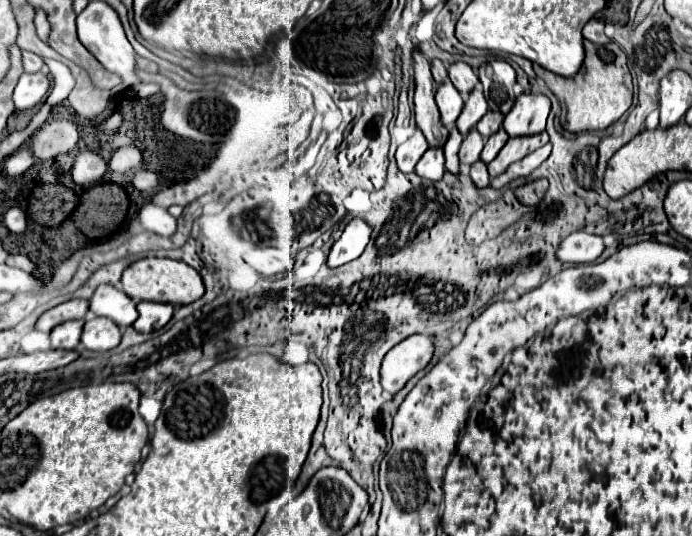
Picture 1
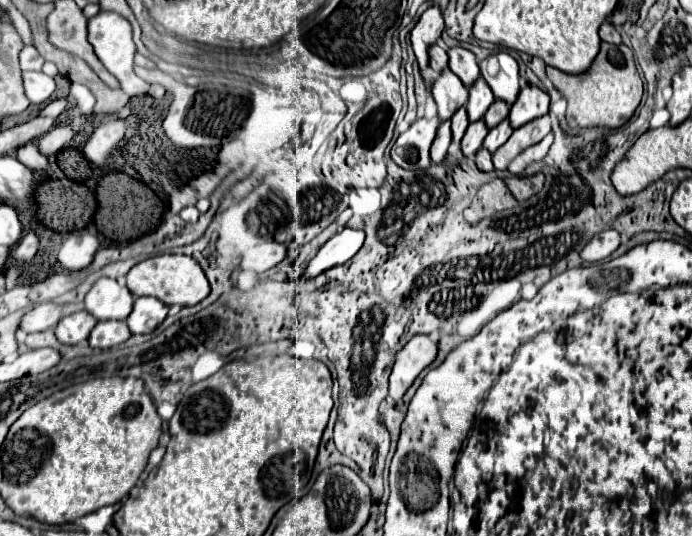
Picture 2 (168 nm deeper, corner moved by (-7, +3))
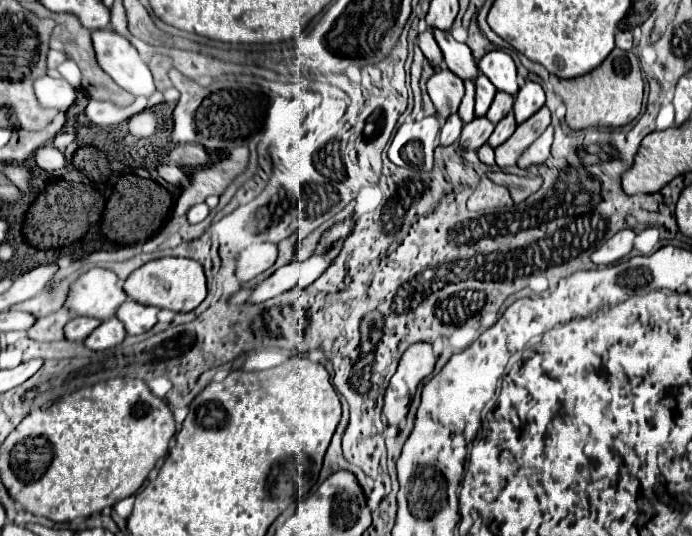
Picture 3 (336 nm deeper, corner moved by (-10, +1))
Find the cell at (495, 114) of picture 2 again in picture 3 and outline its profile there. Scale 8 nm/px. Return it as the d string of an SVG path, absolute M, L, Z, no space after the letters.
M497 92L495 94L495 100L487 112L487 118L497 124L501 118L505 118L509 112L513 110L513 96L511 94L505 94L505 92Z

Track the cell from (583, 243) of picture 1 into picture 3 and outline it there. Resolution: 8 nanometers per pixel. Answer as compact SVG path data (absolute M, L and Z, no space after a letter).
M619 230L613 238L609 238L599 250L595 250L591 254L593 264L599 264L599 266L615 264L617 260L621 260L623 256L627 256L631 252L633 238L635 238L633 230Z

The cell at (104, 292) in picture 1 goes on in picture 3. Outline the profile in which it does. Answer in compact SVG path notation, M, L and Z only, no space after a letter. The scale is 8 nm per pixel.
M93 268L73 282L67 308L73 308L79 316L107 320L117 314L119 306L127 300L119 278L105 268Z

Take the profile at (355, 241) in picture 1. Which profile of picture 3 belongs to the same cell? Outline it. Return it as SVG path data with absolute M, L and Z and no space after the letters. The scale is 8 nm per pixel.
M335 244L335 248L331 250L323 250L323 252L315 252L309 260L305 262L299 262L299 260L293 260L291 264L279 268L269 280L265 280L263 284L259 284L253 292L253 296L249 298L249 302L257 304L257 302L265 302L269 298L275 298L287 290L293 290L297 286L301 288L307 288L311 286L331 264L333 260L339 256L341 252L341 244Z

